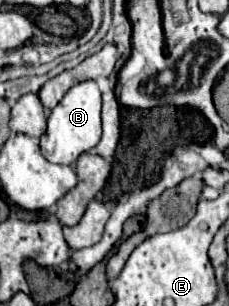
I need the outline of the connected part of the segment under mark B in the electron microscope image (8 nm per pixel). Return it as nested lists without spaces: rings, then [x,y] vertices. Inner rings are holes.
[[[95,81],[73,85],[47,119],[47,131],[41,135],[41,153],[51,163],[73,165],[79,155],[91,151],[101,139],[101,91]]]

